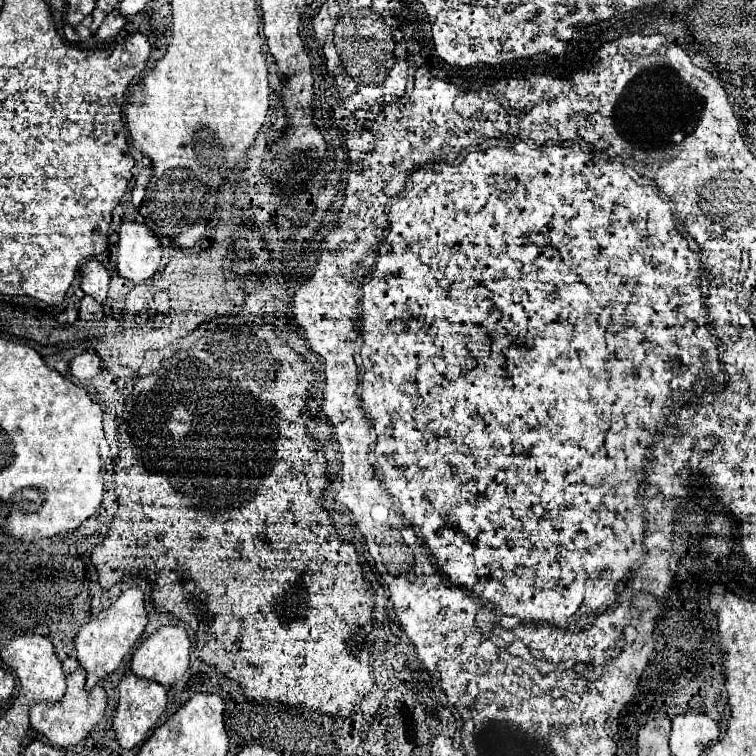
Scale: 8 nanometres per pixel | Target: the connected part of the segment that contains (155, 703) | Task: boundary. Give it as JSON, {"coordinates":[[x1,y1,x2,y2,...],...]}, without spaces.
{"coordinates":[[128,674,120,680,120,696,118,696,118,706,116,706,116,716,114,716,114,732,118,736,118,742,122,748,132,750,140,746,146,738,160,714,166,708,166,690,162,684,140,678,136,674]]}

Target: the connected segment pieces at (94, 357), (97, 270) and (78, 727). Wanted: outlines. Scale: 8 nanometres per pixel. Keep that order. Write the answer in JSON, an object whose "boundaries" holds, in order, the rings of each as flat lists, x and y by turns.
{"boundaries":[[[88,350,88,352,82,352,80,356,76,356,70,364,70,372,76,380,88,380,88,378,94,378,100,370,100,358,96,352]],[[90,260,90,262,82,264,80,272,82,272,80,288,84,290,84,294,94,296,94,300,98,300,102,304,106,300,106,292,108,292,110,270,106,270,100,262]],[[78,668,74,674,70,674,66,678,66,694,62,696,60,702,50,704,50,702,40,702,36,706,30,708,30,724,32,728,36,728,40,734,44,734,54,746,60,748,68,748,68,746,76,746,80,742,86,740,86,736,92,732,92,728,104,718,104,710,106,710,106,692,102,686,94,686,90,692,84,690,84,680,86,680,86,672,82,668]]]}

